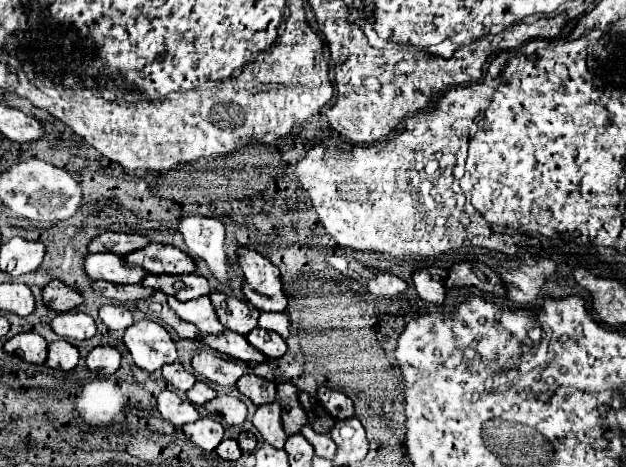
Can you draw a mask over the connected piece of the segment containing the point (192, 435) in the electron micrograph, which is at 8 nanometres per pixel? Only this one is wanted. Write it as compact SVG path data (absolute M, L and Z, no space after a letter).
M200 417L198 421L184 425L182 431L194 445L202 447L204 451L214 451L224 435L222 425L216 423L214 419L208 419L208 417Z

